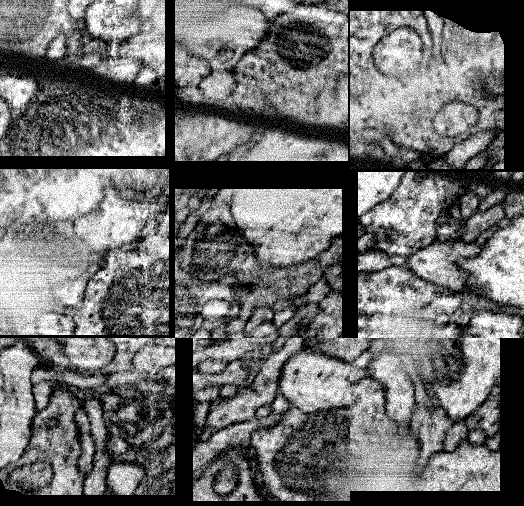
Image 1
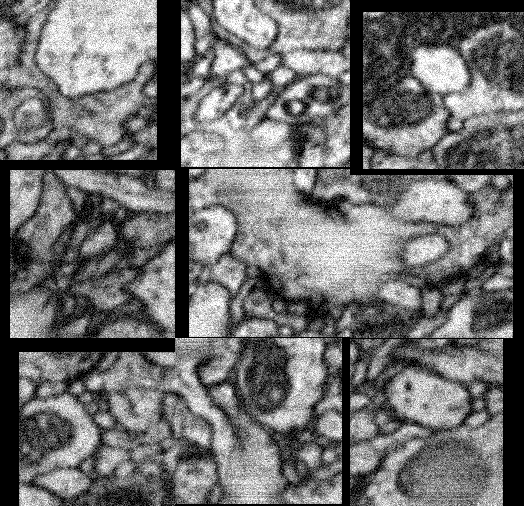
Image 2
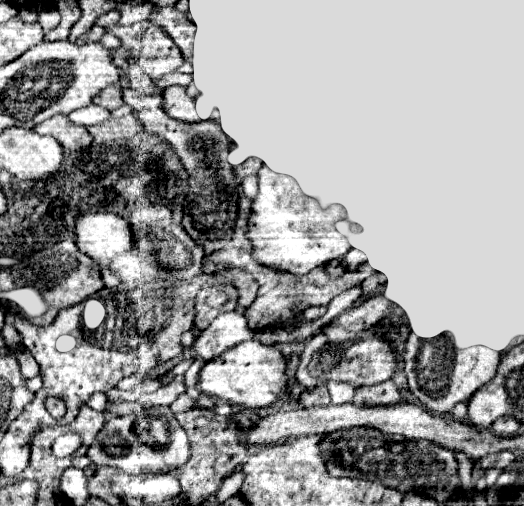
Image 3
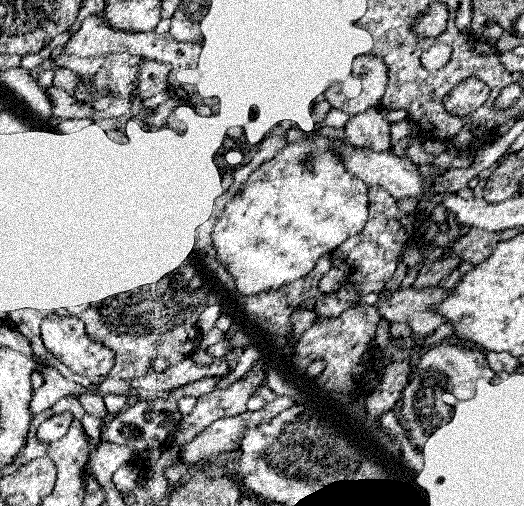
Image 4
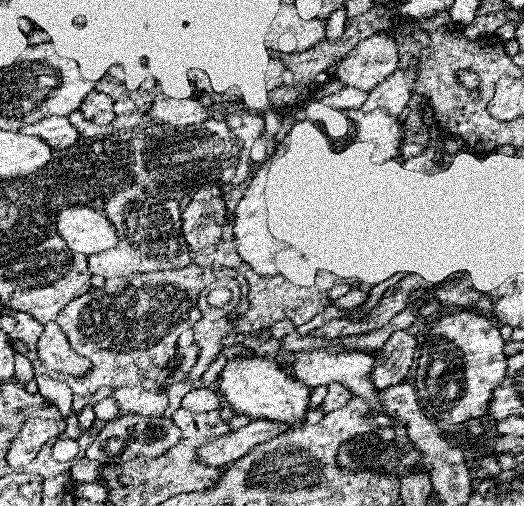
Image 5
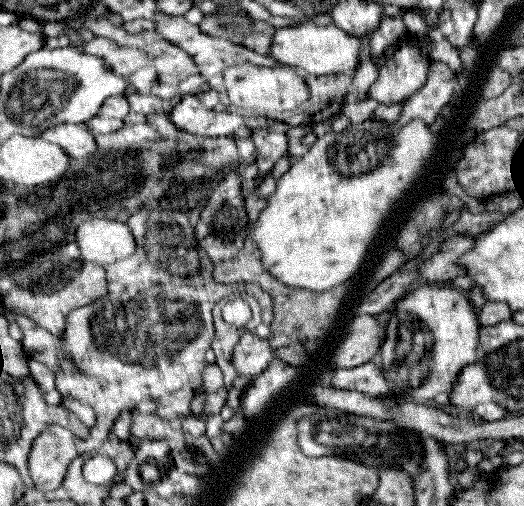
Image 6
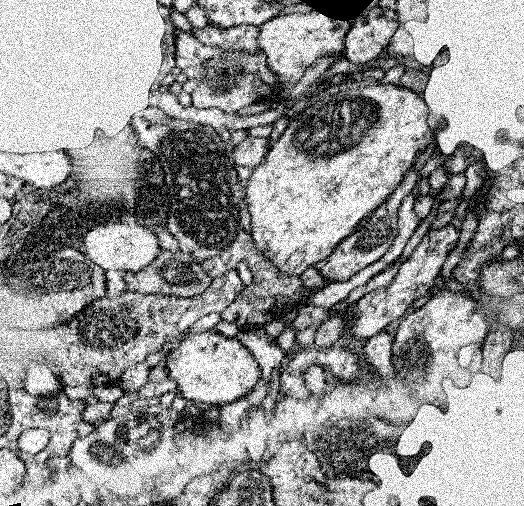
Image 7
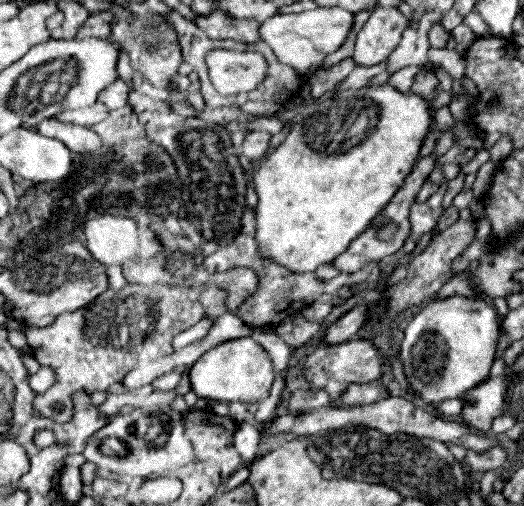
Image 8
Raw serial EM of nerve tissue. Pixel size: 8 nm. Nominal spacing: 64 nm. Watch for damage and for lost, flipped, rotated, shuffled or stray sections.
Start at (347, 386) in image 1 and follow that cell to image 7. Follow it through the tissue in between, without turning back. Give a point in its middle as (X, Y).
(210, 370)

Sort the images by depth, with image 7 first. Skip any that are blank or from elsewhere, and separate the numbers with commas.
7, 8, 3, 6, 5, 2, 4, 1

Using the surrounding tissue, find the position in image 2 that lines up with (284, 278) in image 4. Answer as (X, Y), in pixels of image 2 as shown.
(105, 85)

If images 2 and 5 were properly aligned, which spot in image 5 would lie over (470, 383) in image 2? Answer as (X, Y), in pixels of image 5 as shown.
(317, 382)

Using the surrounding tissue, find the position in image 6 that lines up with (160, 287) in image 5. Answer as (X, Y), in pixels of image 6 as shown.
(174, 297)

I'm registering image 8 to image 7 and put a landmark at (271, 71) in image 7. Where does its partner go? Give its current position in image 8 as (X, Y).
(280, 68)

